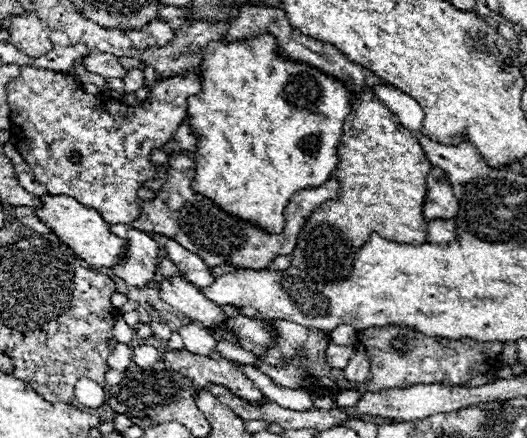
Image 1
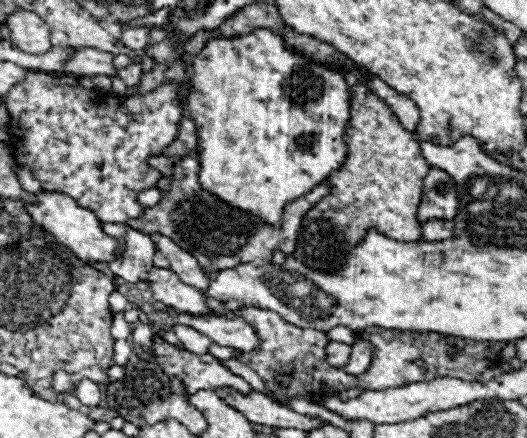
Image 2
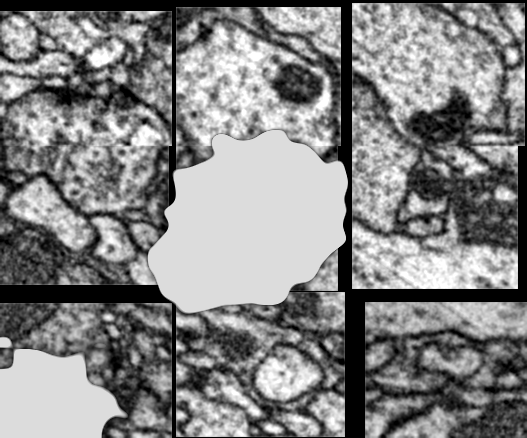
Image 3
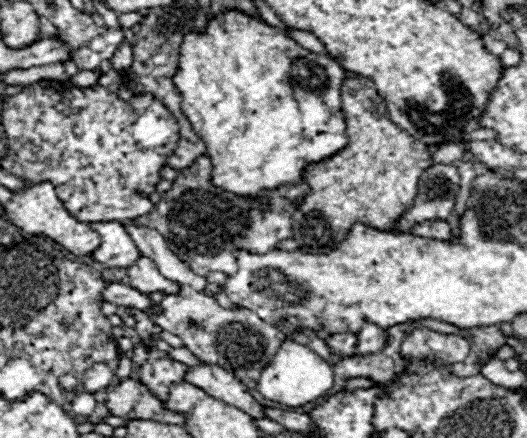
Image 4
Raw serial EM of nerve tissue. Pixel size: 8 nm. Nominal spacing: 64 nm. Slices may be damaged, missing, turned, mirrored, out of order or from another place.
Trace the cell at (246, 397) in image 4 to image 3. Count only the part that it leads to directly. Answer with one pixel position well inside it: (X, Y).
(223, 387)

